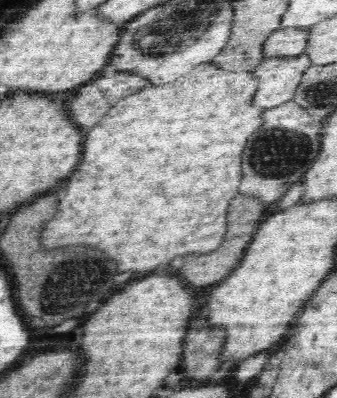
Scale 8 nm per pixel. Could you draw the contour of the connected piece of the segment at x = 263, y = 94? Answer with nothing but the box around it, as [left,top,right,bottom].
[253,54,312,108]

